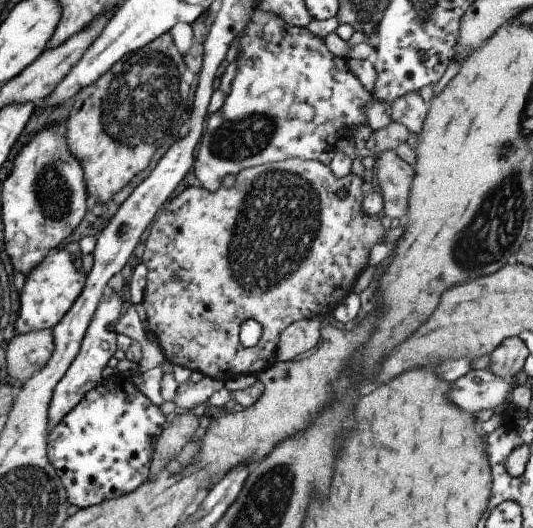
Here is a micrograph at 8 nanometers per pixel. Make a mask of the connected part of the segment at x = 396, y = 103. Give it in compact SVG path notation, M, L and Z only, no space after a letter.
M416 91L406 93L390 103L390 119L404 125L416 135L420 132L428 104L421 100Z

